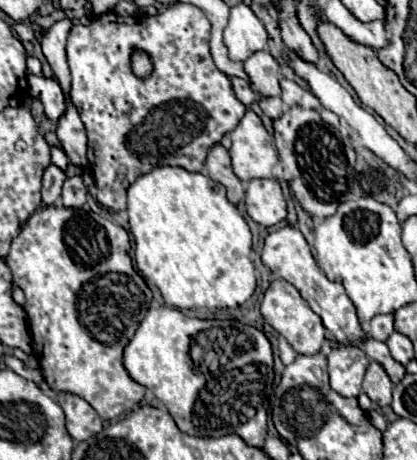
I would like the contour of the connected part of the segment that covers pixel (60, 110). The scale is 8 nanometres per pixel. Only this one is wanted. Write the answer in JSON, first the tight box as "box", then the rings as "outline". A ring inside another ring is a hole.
{"box":[28,76,64,122],"outline":[[[28,76],[28,92],[32,98],[42,102],[44,114],[50,120],[56,122],[64,114],[64,94],[58,80],[44,76]]]}

